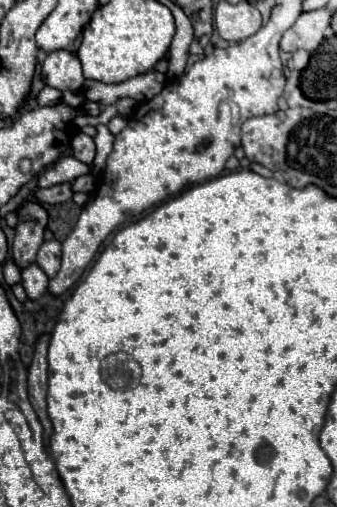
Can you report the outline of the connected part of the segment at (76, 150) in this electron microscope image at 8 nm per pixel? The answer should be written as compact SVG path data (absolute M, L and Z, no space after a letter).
M79 135L81 139L73 139L71 141L71 149L73 149L73 157L75 159L79 159L79 161L83 161L83 163L87 163L87 165L91 165L93 163L93 157L95 157L95 149L93 149L93 143L91 143L91 139L87 139L85 135Z

